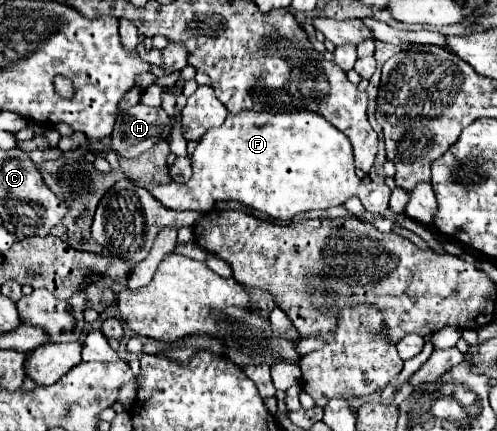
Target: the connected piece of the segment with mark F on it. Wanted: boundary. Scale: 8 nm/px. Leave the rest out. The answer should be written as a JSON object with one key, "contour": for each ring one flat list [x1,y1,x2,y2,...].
{"contour":[[244,110,238,114,228,114,222,126,210,128,200,140,190,156,192,160,192,178,184,184,168,182,158,184,152,190,152,196,170,210,196,210,210,212,212,206,220,200,236,200,260,212,266,212,278,220,290,220,300,212,310,212,316,208,340,206,348,198,358,196,366,210,382,214,389,207,390,188,386,184,364,182,356,176,354,154,350,140,334,128,324,116,316,112,256,112]]}

